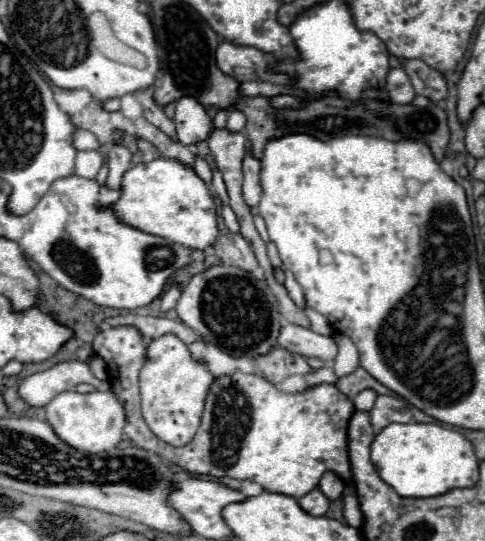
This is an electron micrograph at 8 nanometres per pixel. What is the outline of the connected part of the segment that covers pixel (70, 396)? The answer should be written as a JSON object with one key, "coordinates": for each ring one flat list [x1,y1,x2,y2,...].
{"coordinates":[[62,392,46,406,46,420,52,424,54,432,72,448,80,448,82,452,106,452,112,450,122,440,122,428,126,424,124,408,114,396,108,392]]}

